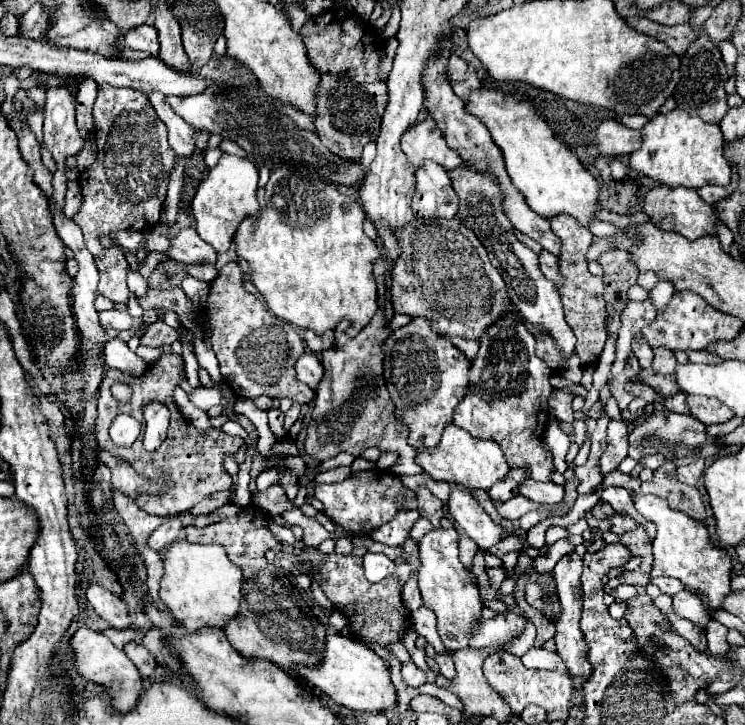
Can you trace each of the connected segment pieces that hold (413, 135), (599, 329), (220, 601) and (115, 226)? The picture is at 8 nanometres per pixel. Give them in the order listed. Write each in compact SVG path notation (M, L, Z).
M432 118L416 122L402 134L402 152L406 154L408 162L416 168L420 168L424 160L434 160L446 170L454 170L462 164L458 152L446 146L442 130L436 126Z
M560 214L558 218L550 220L552 224L552 232L560 238L562 242L562 250L558 256L558 270L564 278L564 282L558 286L562 304L564 304L564 314L566 314L566 322L568 326L574 330L576 334L577 344L576 352L582 363L594 362L600 358L604 342L606 342L606 302L602 298L602 276L594 276L588 272L588 260L586 260L586 252L592 244L592 232L590 230L582 230L582 226L578 226L578 222L574 222L574 218Z
M176 540L164 550L162 564L164 574L160 580L160 598L174 618L186 624L188 630L198 630L200 626L224 628L224 622L240 612L242 570L228 558L224 546Z
M98 86L98 98L94 102L94 138L98 146L96 162L80 174L82 206L74 216L74 222L84 232L86 248L92 252L96 268L100 272L98 294L112 302L128 302L128 260L114 244L104 248L100 236L110 236L118 230L142 230L154 226L160 220L162 204L168 190L168 174L174 166L174 152L166 140L166 124L154 114L146 94L132 88Z

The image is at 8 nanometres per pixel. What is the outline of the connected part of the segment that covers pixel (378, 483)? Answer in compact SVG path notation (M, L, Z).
M374 470L366 472L352 472L344 482L338 484L314 484L314 498L324 504L324 514L332 518L344 530L356 536L368 536L370 530L390 522L400 504L396 502L398 496L404 496L404 508L416 508L416 494L406 490L402 482L386 482L386 474L374 474Z

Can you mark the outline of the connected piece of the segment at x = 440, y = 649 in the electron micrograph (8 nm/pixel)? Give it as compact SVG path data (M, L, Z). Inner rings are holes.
M422 605L419 609L411 613L411 617L413 627L419 636L425 637L427 642L434 647L436 653L442 654L446 652L447 649L437 632L436 616L433 611Z

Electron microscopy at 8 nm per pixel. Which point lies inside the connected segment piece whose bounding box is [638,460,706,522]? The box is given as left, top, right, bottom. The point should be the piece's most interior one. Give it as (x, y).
(686, 499)

